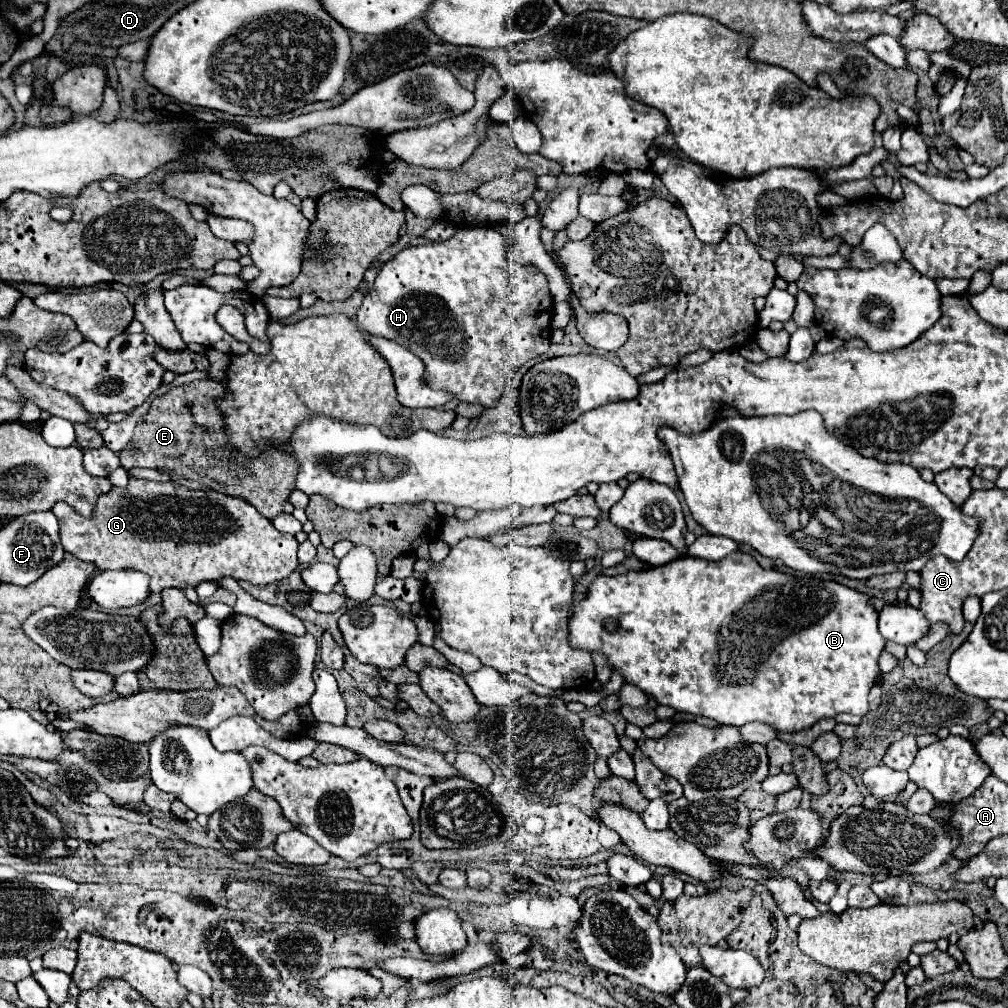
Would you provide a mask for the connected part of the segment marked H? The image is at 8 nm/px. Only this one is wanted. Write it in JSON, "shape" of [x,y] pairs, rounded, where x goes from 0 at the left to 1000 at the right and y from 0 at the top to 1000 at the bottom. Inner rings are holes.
{"shape":[[[467,225],[455,227],[443,239],[426,239],[396,249],[376,267],[370,287],[354,309],[354,322],[370,332],[394,338],[416,352],[422,358],[422,376],[428,386],[443,388],[461,400],[491,404],[507,370],[545,346],[549,311],[541,273],[529,263],[509,263],[503,257],[505,245],[507,239],[497,229]]]}

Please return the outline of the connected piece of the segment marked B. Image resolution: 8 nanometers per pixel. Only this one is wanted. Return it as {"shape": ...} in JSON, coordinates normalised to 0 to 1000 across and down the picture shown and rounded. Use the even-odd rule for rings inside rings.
{"shape":[[[729,547],[715,557],[701,557],[701,555],[678,551],[670,555],[668,559],[654,561],[654,563],[622,566],[610,572],[594,570],[584,580],[580,594],[568,600],[568,610],[564,612],[564,634],[566,634],[566,642],[570,644],[578,644],[584,648],[596,648],[602,654],[602,658],[618,670],[620,678],[630,680],[638,688],[646,689],[652,695],[652,699],[668,701],[674,707],[703,711],[717,719],[733,721],[745,715],[755,715],[755,717],[765,719],[769,725],[791,727],[791,725],[799,725],[807,721],[813,713],[824,713],[832,707],[858,709],[862,705],[860,689],[872,672],[870,654],[878,642],[878,634],[874,632],[870,624],[870,604],[862,600],[862,594],[864,594],[862,590],[850,588],[828,576],[816,576],[811,572],[789,572],[789,570],[781,570],[769,564],[757,564],[745,551],[735,549],[735,547]],[[600,612],[610,612],[614,616],[614,626],[610,628],[598,626],[596,616]]]}

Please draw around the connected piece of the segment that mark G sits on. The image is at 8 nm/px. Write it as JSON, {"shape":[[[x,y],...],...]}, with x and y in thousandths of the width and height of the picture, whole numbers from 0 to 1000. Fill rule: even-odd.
{"shape":[[[130,473],[126,485],[112,483],[98,493],[90,515],[80,513],[66,499],[55,499],[51,507],[59,517],[59,533],[66,549],[94,559],[100,566],[132,564],[146,568],[150,572],[148,584],[154,588],[182,578],[217,578],[223,570],[249,580],[269,580],[287,572],[297,561],[297,539],[291,531],[275,527],[245,497],[215,487],[186,487],[170,477],[156,479]]]}

